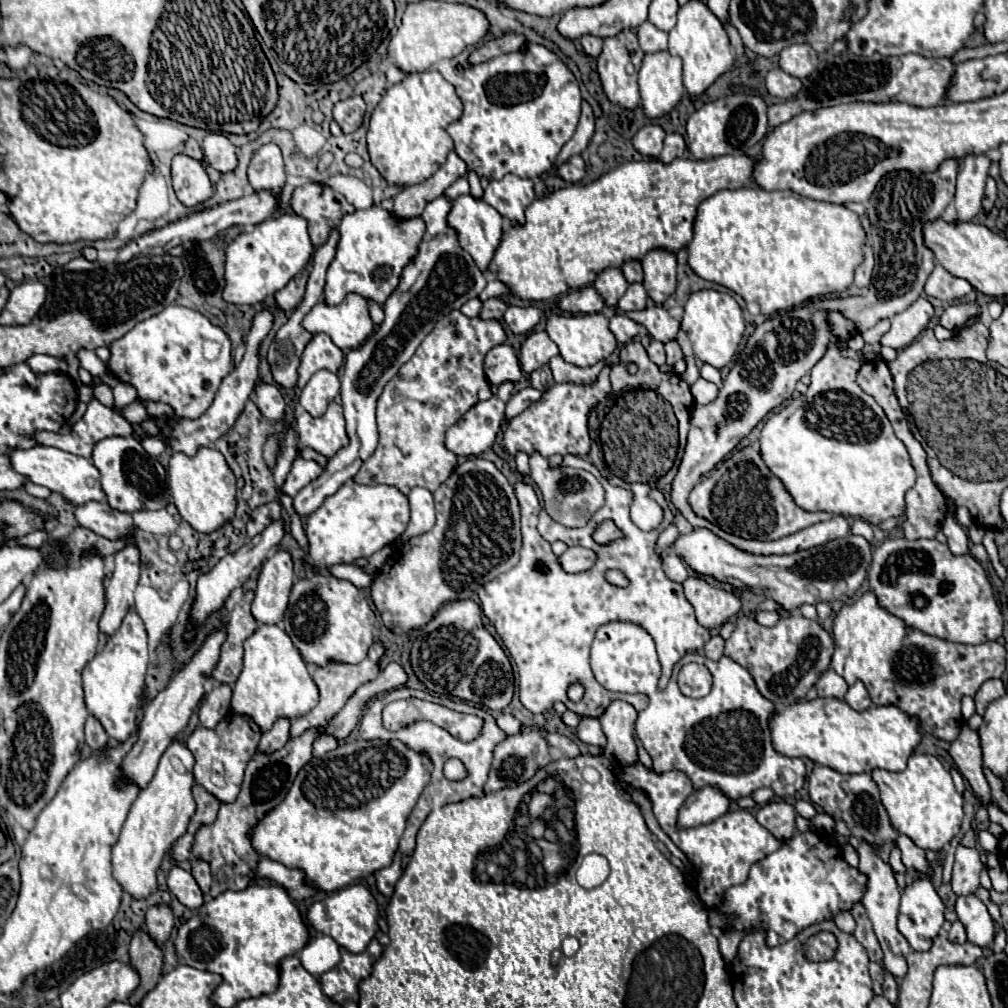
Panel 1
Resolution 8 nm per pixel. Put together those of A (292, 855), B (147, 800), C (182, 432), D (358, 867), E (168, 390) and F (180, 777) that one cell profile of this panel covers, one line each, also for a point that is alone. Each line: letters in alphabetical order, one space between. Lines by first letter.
A D
B F
C
E

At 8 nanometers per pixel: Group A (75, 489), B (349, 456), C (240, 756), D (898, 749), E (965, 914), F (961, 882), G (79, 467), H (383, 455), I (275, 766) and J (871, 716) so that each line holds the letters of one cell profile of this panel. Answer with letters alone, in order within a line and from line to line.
A G
B
C
D J
E
F
H
I

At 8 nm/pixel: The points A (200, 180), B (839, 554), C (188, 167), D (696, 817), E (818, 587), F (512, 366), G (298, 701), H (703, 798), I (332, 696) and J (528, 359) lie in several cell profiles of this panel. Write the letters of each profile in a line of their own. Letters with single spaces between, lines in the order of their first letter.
A C
B E
D H
F
G
I
J

